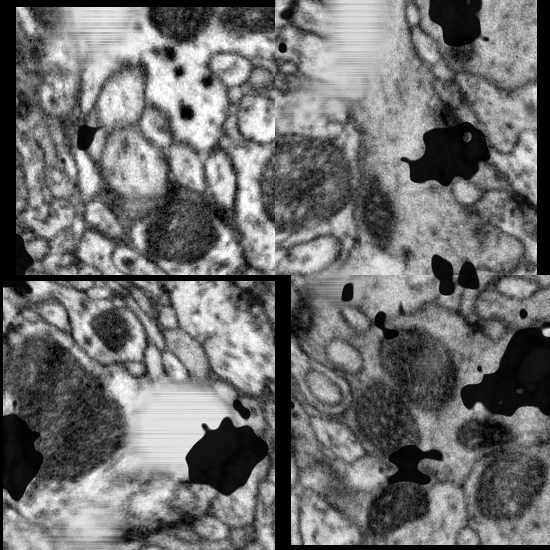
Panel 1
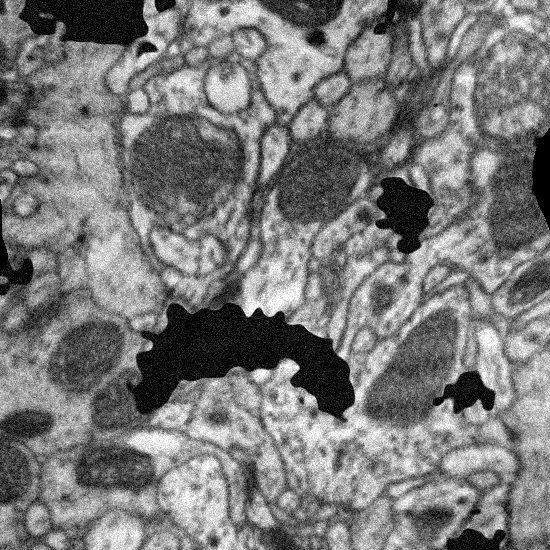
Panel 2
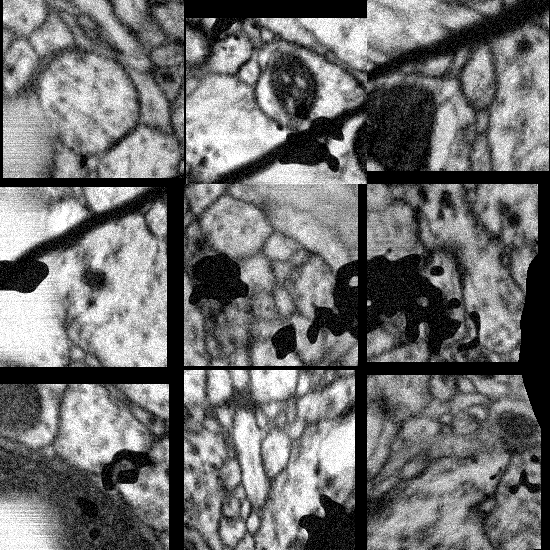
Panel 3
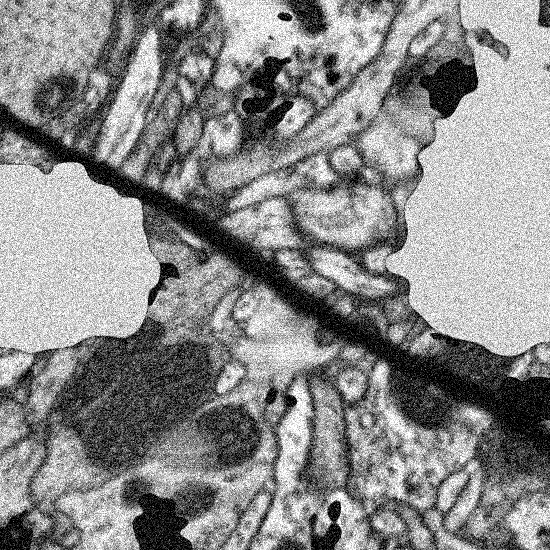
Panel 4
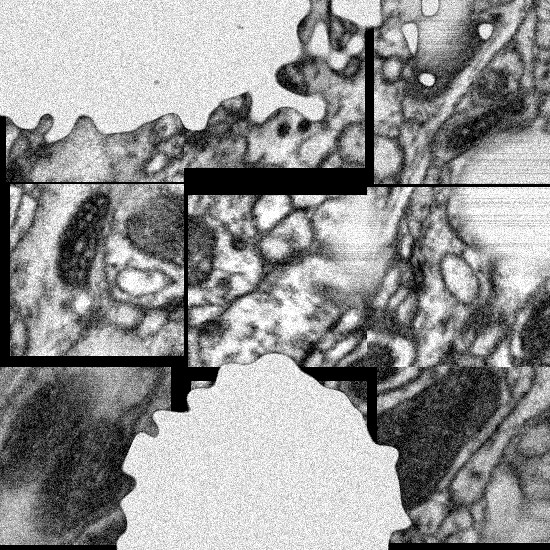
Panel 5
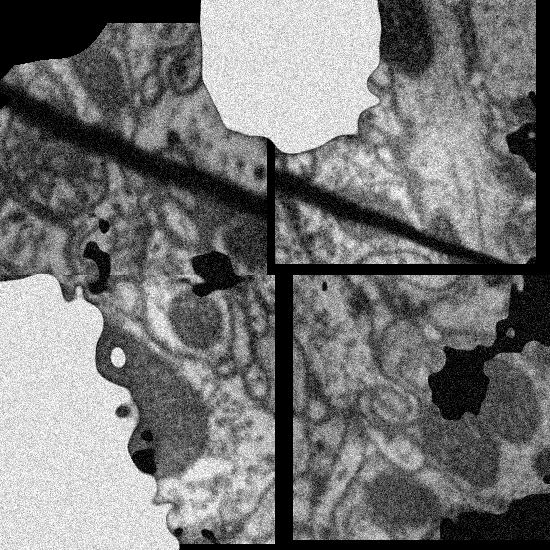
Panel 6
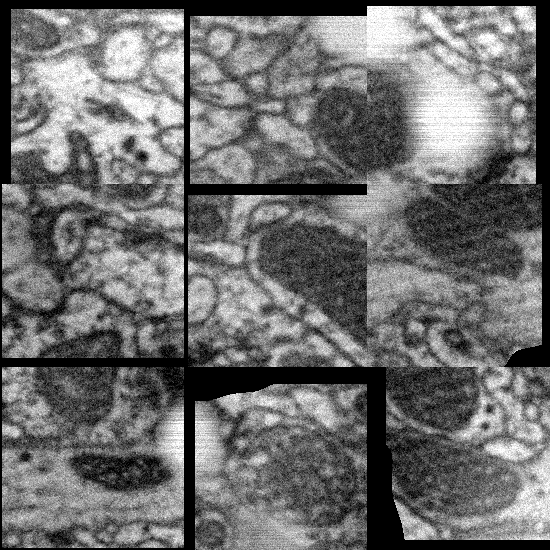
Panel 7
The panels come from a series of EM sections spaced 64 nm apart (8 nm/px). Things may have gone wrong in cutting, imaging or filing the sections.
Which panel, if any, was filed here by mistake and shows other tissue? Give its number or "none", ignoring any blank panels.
3

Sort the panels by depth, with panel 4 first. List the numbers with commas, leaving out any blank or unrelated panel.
4, 7, 5, 6, 1, 2

